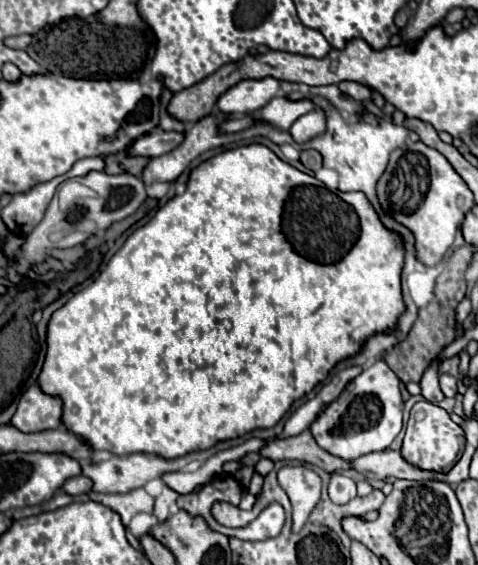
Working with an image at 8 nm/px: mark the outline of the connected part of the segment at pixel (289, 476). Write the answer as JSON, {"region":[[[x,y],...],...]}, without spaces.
{"region":[[[286,467],[286,471],[282,469],[282,477],[284,481],[280,481],[282,485],[288,483],[290,491],[294,489],[294,523],[292,523],[292,533],[298,533],[308,515],[312,513],[312,509],[316,507],[316,503],[320,501],[320,489],[322,489],[322,481],[320,477],[306,467]]]}

